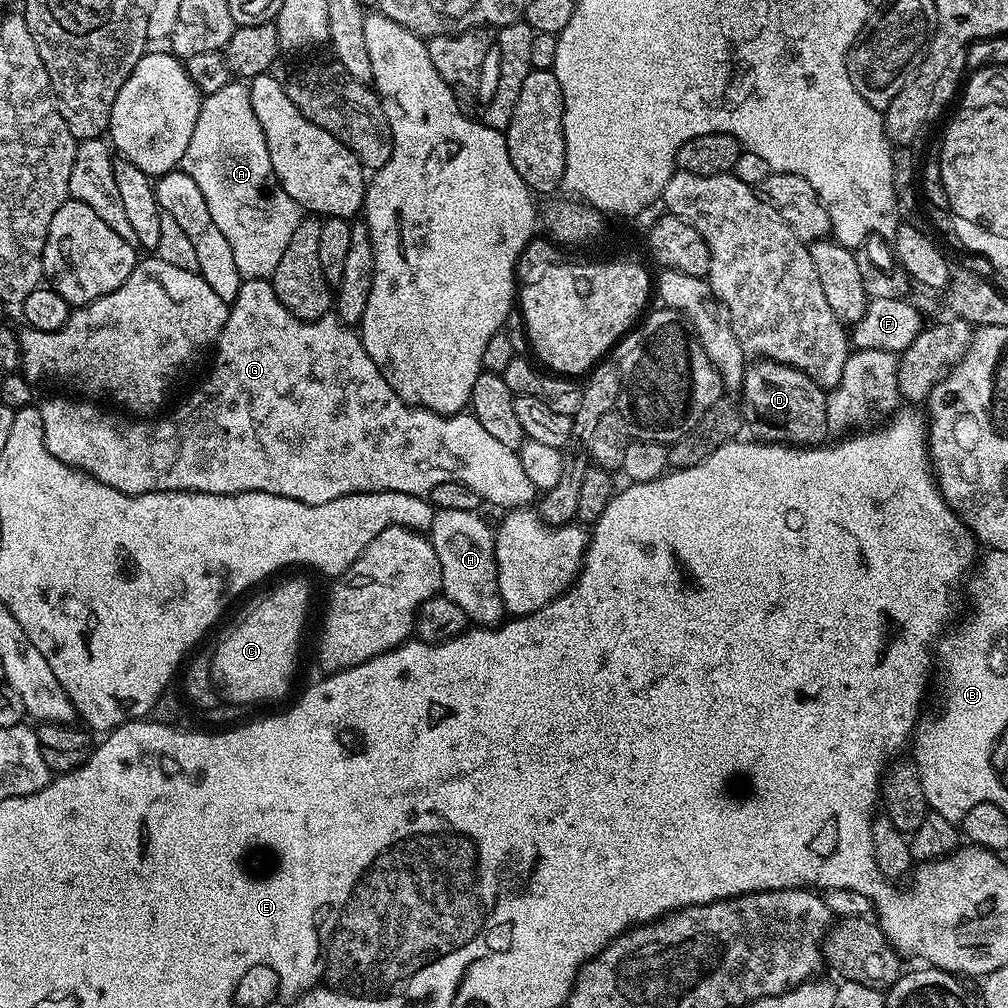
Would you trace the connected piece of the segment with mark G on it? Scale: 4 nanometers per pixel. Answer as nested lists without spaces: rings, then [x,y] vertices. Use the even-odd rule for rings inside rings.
[[[267,279],[244,280],[238,294],[230,302],[228,317],[220,331],[220,339],[214,345],[216,357],[213,358],[212,373],[208,380],[204,380],[169,416],[161,420],[156,418],[128,418],[123,420],[112,412],[103,412],[99,403],[88,398],[72,398],[52,396],[45,404],[39,405],[42,414],[42,434],[46,442],[46,450],[58,458],[58,462],[68,467],[92,476],[98,482],[110,486],[114,490],[124,492],[128,496],[137,496],[147,492],[205,492],[206,494],[238,494],[239,492],[265,492],[276,494],[278,498],[294,498],[298,502],[307,504],[321,504],[330,502],[334,498],[342,498],[359,492],[397,492],[398,494],[414,494],[427,497],[434,490],[434,486],[442,486],[442,482],[462,482],[462,486],[470,486],[474,494],[478,494],[481,501],[497,504],[500,510],[511,510],[531,505],[537,499],[538,489],[530,478],[526,478],[526,470],[522,464],[517,449],[501,446],[489,432],[482,427],[482,422],[472,415],[471,411],[457,412],[454,416],[440,416],[429,408],[415,408],[407,404],[386,382],[380,373],[380,367],[370,359],[364,349],[359,335],[349,325],[341,324],[331,315],[321,320],[300,321],[294,318],[278,302],[271,283]]]

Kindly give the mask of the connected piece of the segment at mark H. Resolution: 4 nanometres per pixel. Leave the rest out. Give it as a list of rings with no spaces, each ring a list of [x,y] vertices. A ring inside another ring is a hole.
[[[436,510],[432,513],[430,539],[434,546],[434,554],[438,554],[438,562],[442,562],[442,592],[450,598],[450,602],[458,602],[467,614],[469,621],[476,626],[495,626],[505,619],[504,603],[498,594],[498,578],[496,577],[496,559],[494,546],[496,538],[493,525],[487,524],[480,517],[479,511],[470,510]]]

